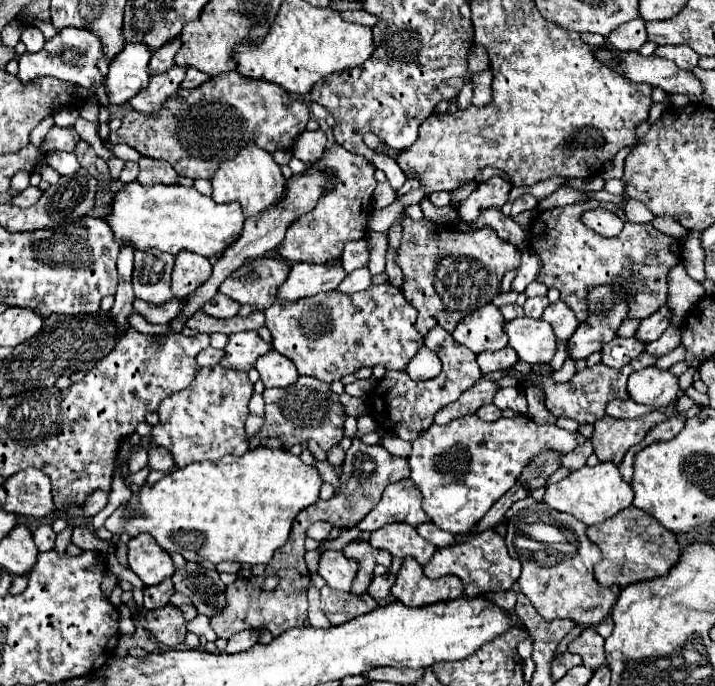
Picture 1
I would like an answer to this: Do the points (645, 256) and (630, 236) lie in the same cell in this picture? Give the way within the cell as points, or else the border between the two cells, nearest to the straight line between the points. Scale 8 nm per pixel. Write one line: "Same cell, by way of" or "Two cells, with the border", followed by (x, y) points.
Same cell, by way of (637, 246)

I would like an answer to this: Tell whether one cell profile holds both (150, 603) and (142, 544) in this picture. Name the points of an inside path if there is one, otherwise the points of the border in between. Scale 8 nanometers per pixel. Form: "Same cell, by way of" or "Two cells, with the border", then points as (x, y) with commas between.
Two cells, with the border (145, 586), (150, 587), (153, 585), (158, 585), (159, 583), (161, 583), (161, 581), (164, 581), (166, 578), (170, 578)

